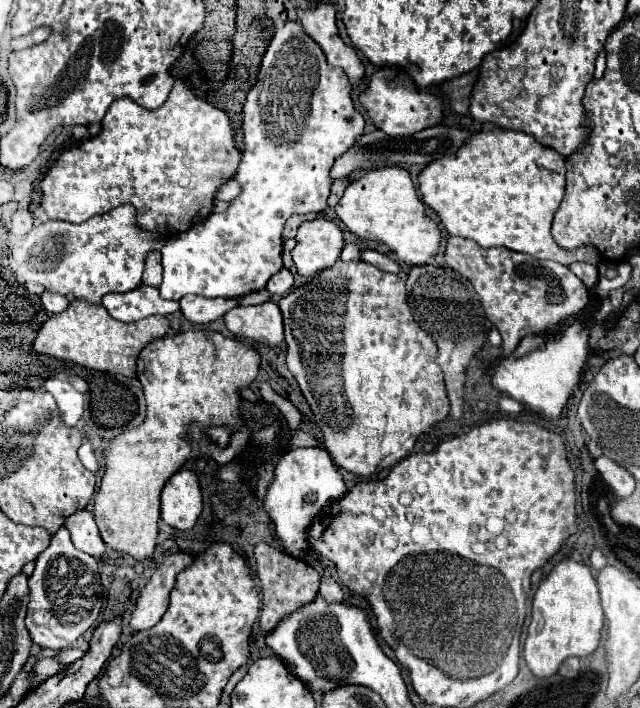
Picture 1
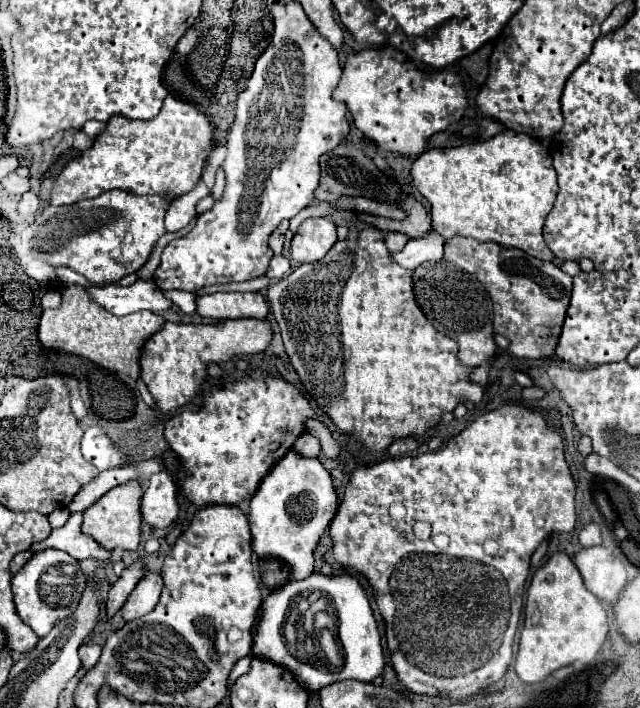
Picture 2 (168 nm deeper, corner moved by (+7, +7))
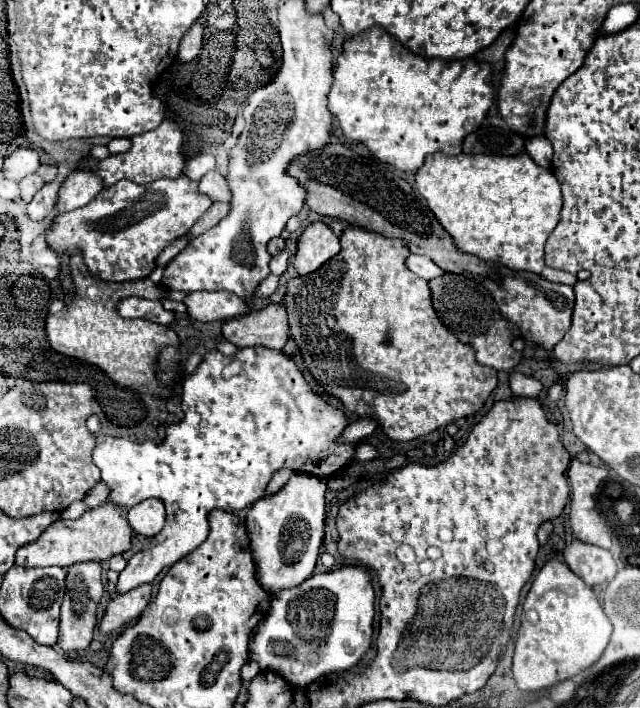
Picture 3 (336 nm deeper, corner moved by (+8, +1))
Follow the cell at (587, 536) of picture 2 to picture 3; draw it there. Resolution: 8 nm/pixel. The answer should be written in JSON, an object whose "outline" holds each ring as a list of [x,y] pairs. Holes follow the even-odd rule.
{"outline":[[[571,459],[567,477],[571,483],[571,529],[575,539],[609,549],[611,535],[605,533],[605,519],[595,519],[595,495],[601,483],[609,481],[609,469],[605,465],[581,463]]]}

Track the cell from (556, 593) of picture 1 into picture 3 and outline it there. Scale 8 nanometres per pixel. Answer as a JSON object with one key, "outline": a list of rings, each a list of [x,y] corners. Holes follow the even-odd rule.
{"outline":[[[547,561],[535,577],[521,615],[513,655],[513,677],[521,691],[539,691],[589,669],[605,651],[611,623],[595,593],[565,563]]]}

